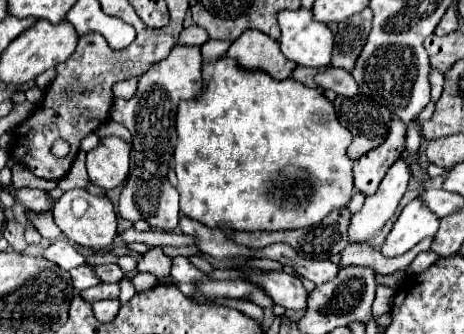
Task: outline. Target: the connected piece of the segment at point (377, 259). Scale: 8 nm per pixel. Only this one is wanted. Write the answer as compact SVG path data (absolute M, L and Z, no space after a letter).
M427 237L413 247L410 251L407 251L405 255L387 258L384 257L379 251L373 251L367 243L361 243L361 245L349 245L343 253L341 253L341 263L339 267L353 267L353 265L359 265L359 267L371 267L373 271L377 271L381 275L387 275L395 273L395 271L405 271L407 265L415 259L415 255L421 252L428 251L430 249L433 237Z

